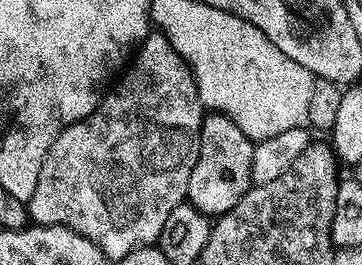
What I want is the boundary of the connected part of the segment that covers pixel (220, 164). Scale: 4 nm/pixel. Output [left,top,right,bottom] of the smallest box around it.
[186,114,255,218]

